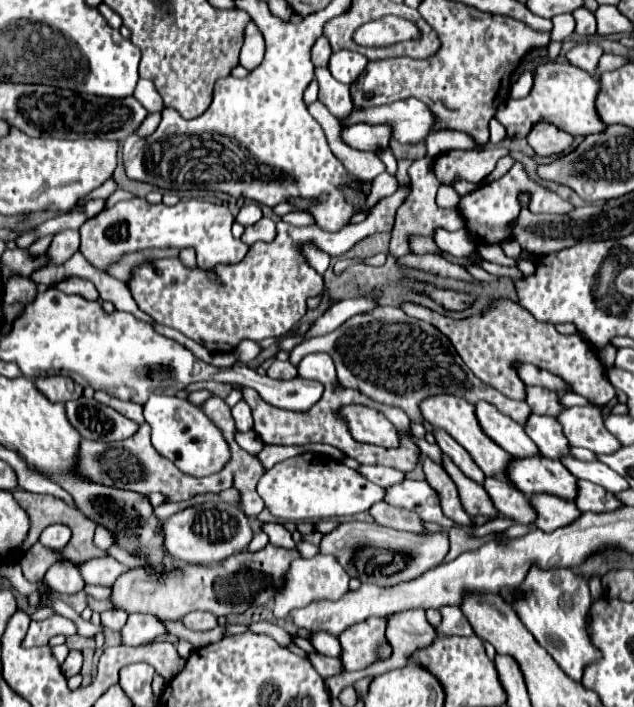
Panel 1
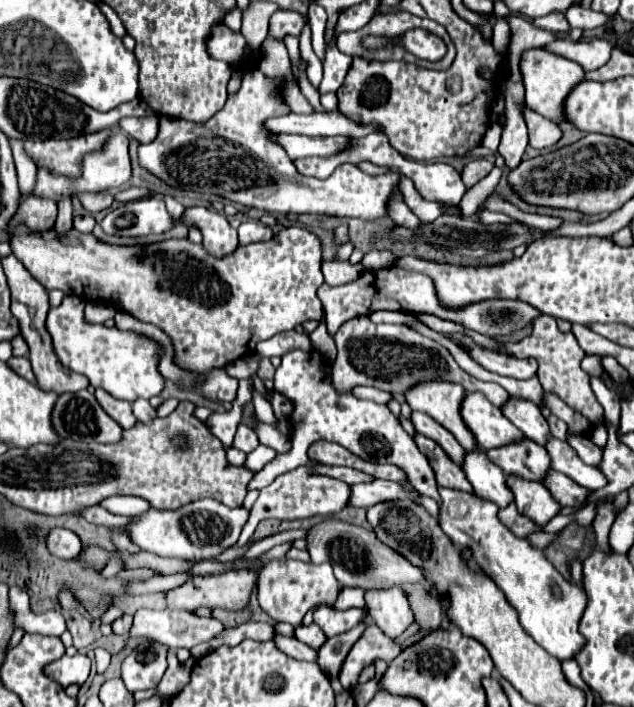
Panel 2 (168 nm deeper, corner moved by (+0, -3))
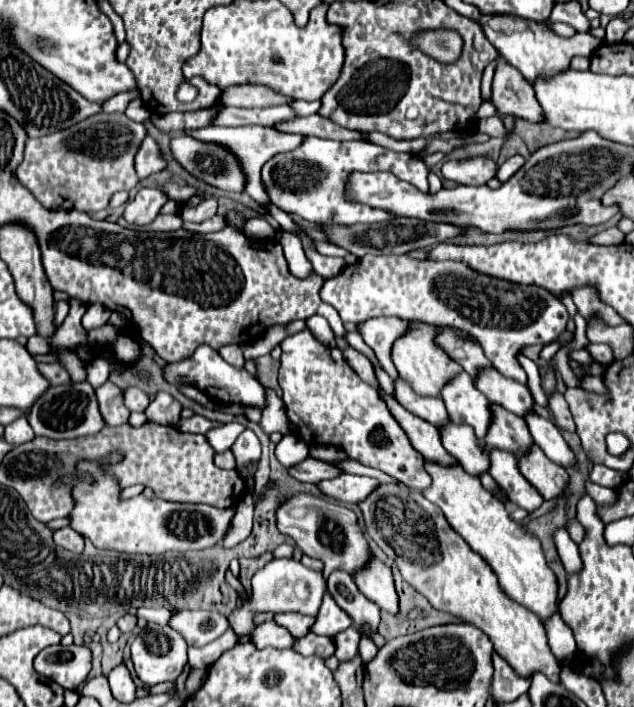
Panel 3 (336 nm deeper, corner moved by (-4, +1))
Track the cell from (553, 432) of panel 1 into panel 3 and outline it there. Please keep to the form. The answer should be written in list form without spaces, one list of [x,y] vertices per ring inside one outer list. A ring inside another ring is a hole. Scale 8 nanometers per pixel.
[[[485,369],[475,377],[477,389],[495,405],[525,417],[529,411],[535,411],[535,401],[527,385],[521,385],[513,379],[503,377],[495,369]]]

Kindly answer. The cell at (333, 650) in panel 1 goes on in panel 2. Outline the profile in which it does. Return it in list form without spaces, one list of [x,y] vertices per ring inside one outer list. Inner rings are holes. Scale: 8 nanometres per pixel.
[[[311,623],[311,625],[299,625],[299,627],[295,627],[295,633],[293,633],[293,637],[295,637],[295,639],[299,639],[301,643],[307,643],[307,645],[311,645],[313,649],[319,649],[319,645],[323,645],[323,641],[327,639],[327,637],[323,635],[323,631],[319,629],[319,625],[315,625],[315,623]]]

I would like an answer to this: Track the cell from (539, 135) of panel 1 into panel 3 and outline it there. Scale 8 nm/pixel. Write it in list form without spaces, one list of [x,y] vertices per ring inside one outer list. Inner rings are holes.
[[[499,61],[497,69],[495,69],[491,99],[493,99],[499,115],[513,113],[515,117],[521,117],[531,123],[545,121],[533,87],[527,83],[527,79],[515,67],[507,65],[505,61]]]

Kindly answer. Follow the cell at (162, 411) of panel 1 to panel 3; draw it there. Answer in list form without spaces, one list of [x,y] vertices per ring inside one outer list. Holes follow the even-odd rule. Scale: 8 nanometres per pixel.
[[[129,387],[129,389],[125,389],[125,405],[129,411],[143,413],[149,405],[149,397],[139,387]]]

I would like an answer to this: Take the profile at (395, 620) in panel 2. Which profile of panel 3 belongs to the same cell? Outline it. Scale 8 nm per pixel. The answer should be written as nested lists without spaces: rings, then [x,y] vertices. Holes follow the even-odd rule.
[[[377,557],[369,561],[369,565],[355,573],[355,583],[359,591],[373,603],[377,603],[383,611],[391,615],[399,615],[399,595],[395,591],[395,581],[391,567],[381,563]]]

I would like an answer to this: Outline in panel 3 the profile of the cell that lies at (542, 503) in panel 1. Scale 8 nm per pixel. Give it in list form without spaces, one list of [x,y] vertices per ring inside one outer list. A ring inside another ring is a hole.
[[[493,449],[489,455],[491,455],[489,475],[501,485],[509,501],[529,513],[541,507],[543,497],[539,497],[539,491],[523,477],[523,473],[519,473],[517,457],[497,449]]]

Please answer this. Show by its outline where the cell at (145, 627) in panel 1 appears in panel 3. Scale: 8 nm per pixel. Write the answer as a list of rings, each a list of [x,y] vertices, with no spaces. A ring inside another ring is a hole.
[[[183,609],[173,613],[167,625],[171,625],[177,633],[181,633],[187,645],[201,647],[217,639],[229,627],[229,621],[221,613]]]

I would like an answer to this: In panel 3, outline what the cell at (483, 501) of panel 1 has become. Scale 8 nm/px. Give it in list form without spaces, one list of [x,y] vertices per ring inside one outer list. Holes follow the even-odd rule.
[[[381,393],[381,397],[387,401],[387,407],[391,411],[391,415],[397,419],[397,423],[403,427],[403,431],[407,433],[409,441],[413,443],[415,449],[419,449],[419,453],[427,459],[427,461],[435,461],[439,465],[457,465],[455,457],[451,457],[443,445],[441,445],[441,431],[419,419],[417,415],[409,413],[407,409],[403,409],[395,399],[387,397],[385,393]]]

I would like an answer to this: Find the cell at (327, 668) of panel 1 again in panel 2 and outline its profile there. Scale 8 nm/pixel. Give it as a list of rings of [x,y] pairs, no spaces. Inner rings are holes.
[[[275,633],[273,643],[279,651],[283,651],[289,657],[295,657],[295,659],[301,659],[301,661],[315,661],[315,649],[311,649],[309,645],[303,645],[295,637],[285,637],[285,635]]]

